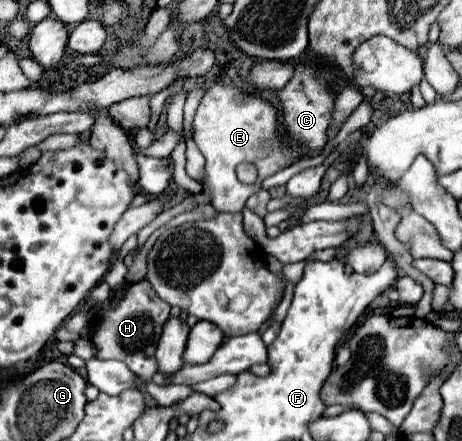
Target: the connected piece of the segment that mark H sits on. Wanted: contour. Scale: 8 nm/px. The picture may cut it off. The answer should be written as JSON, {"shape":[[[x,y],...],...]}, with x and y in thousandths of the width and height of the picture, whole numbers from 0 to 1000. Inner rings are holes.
{"shape":[[[305,635],[297,644],[284,644],[258,685],[249,703],[236,703],[219,726],[206,730],[201,739],[201,780],[210,789],[210,812],[214,816],[262,816],[279,830],[284,821],[288,839],[301,857],[327,866],[327,853],[340,844],[340,816],[335,816],[335,785],[348,757],[353,730],[366,721],[370,694],[357,689],[327,653],[318,635]]]}

